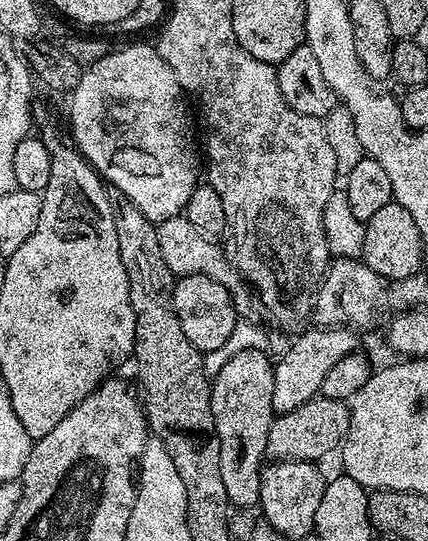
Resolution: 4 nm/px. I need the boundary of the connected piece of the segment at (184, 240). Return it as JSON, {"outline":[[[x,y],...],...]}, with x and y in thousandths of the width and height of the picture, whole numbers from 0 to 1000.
{"outline":[[[418,399],[383,407],[369,418],[369,436],[374,440],[374,466],[383,473],[383,488],[393,488],[393,495],[409,510],[428,514],[451,506],[474,506],[514,525],[523,525],[523,532],[547,555],[547,569],[558,582],[582,582],[575,579],[584,573],[584,551],[589,558],[586,530],[556,505],[556,497],[537,482],[526,460],[512,449],[507,455],[500,449],[507,445],[493,434],[481,433],[474,425],[463,425],[458,414],[442,410],[435,401]]]}

